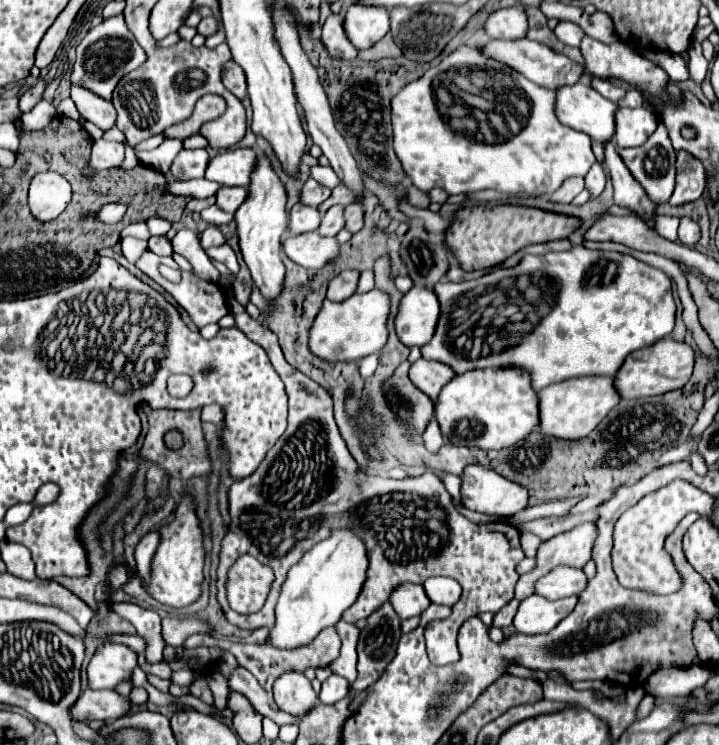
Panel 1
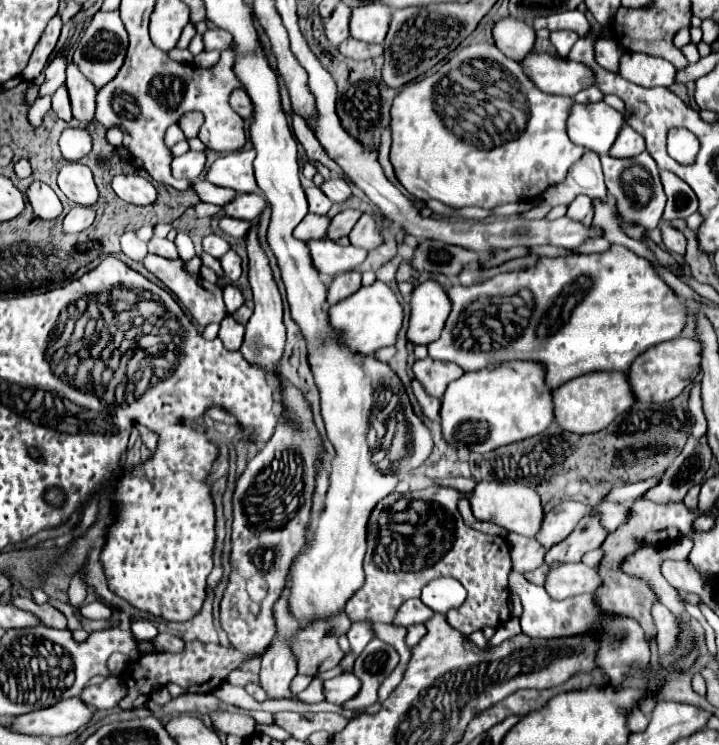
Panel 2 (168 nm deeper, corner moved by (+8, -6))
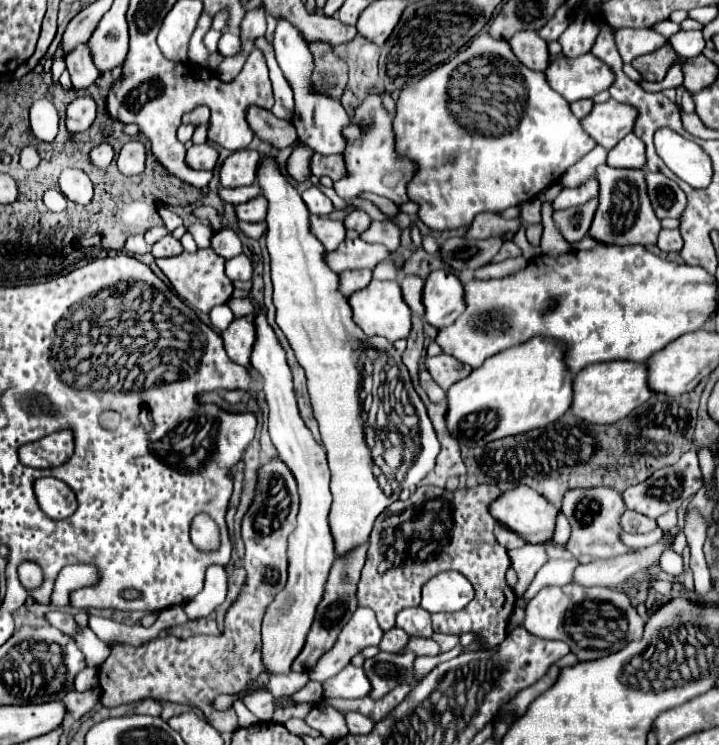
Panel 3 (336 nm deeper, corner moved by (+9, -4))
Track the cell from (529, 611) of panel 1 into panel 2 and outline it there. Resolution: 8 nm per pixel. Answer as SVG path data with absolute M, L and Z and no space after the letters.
M512 571L512 575L508 577L508 585L520 597L524 607L520 615L522 633L540 639L568 637L568 635L600 637L596 639L598 641L596 665L614 685L620 685L624 681L624 675L628 673L632 663L638 663L642 669L650 663L650 647L644 637L644 629L634 619L628 619L624 615L604 615L604 611L596 605L592 595L576 595L576 597L556 601L546 593L544 587L526 581L524 575L518 571Z

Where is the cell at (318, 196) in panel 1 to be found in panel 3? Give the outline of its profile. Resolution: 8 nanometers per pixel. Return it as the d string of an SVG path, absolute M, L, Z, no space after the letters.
M309 187L307 191L303 191L301 197L303 197L305 205L309 207L309 211L315 215L327 215L333 211L333 203L317 187Z

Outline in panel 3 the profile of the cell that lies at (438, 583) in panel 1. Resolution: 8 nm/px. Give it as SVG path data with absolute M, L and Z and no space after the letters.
M443 571L423 585L421 607L429 613L453 613L473 599L471 583L455 571Z

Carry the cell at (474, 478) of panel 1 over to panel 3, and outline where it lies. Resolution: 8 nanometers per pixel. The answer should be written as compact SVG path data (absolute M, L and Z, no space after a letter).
M517 485L509 491L503 491L491 505L489 505L489 513L505 527L509 527L511 531L515 531L517 535L521 535L527 543L545 543L551 539L553 527L555 527L555 513L557 509L537 491L533 491L527 485Z

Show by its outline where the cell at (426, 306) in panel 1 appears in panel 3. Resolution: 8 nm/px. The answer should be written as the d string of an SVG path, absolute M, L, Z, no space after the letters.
M433 271L425 279L423 305L425 321L431 327L443 329L451 325L465 309L461 281L449 271Z

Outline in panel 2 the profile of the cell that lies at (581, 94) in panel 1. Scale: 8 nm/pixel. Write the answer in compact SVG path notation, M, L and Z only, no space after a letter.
M604 101L580 105L574 103L568 117L568 137L598 155L606 155L624 127L624 115Z

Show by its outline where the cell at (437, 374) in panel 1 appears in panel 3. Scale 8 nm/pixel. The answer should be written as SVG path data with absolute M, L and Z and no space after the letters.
M437 355L437 357L425 357L425 367L431 373L433 381L447 391L455 381L467 377L471 373L469 365L463 365L461 361L457 361L451 355Z

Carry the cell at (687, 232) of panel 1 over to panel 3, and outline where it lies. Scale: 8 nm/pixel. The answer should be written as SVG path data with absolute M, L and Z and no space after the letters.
M661 229L659 239L657 239L657 245L659 245L661 251L667 251L667 253L679 253L681 247L683 247L681 233L679 233L677 229Z

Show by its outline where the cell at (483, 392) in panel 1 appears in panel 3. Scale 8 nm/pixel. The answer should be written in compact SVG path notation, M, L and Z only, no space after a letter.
M535 337L527 345L489 357L471 375L449 387L447 429L461 445L483 447L499 437L547 427L571 407L571 377L563 365L563 345Z

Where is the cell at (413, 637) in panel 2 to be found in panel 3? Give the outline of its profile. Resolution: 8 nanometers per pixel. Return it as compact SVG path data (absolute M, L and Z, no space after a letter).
M411 637L407 643L407 649L415 655L439 655L441 649L433 639L425 639L425 637Z

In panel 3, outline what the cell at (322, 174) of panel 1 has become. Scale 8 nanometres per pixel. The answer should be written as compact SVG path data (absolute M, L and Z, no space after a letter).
M371 91L365 101L355 109L355 115L351 119L351 125L345 129L345 137L349 139L349 145L347 145L347 171L349 175L343 177L341 181L335 181L333 183L333 189L339 197L343 197L345 201L357 197L361 191L371 191L371 193L377 193L381 197L387 197L391 199L395 205L403 205L409 201L407 197L407 181L411 179L411 175L415 173L415 163L409 161L409 159L403 159L395 153L395 135L393 135L393 113L387 113L383 109L383 103L381 103L381 97Z

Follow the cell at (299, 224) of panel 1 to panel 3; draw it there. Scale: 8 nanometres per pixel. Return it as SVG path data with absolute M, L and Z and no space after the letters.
M311 215L311 233L315 237L319 237L321 245L327 251L337 249L337 245L345 239L345 227L341 221L333 221L329 217L319 217L319 215Z

